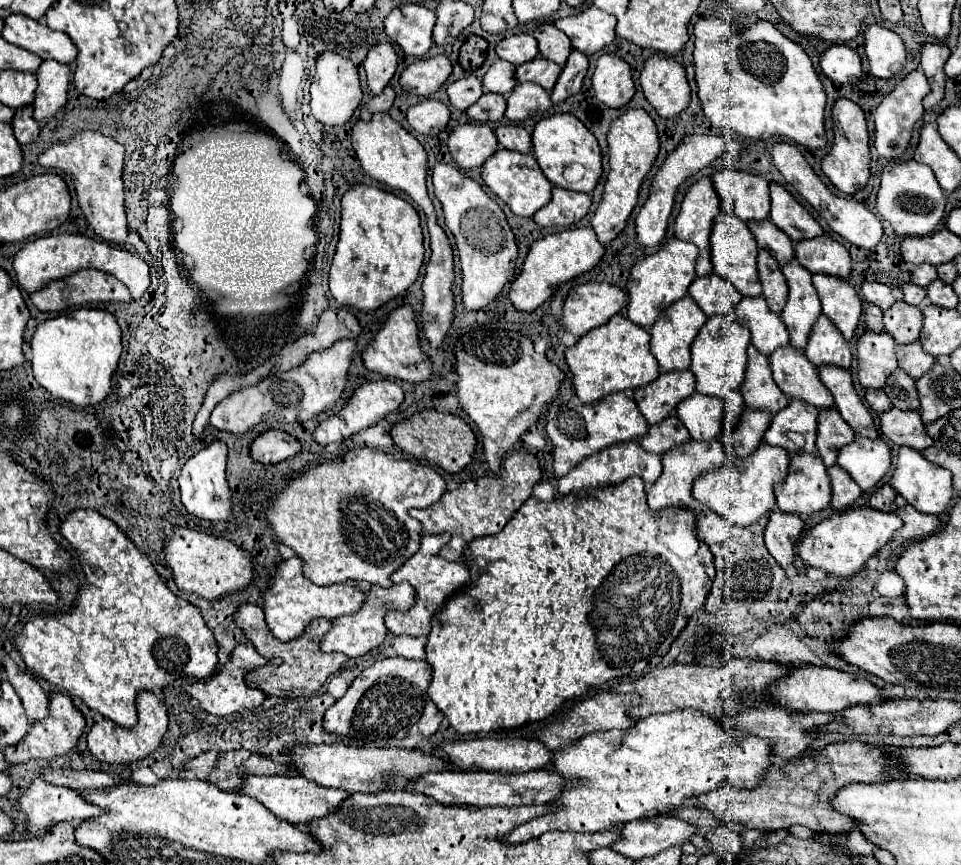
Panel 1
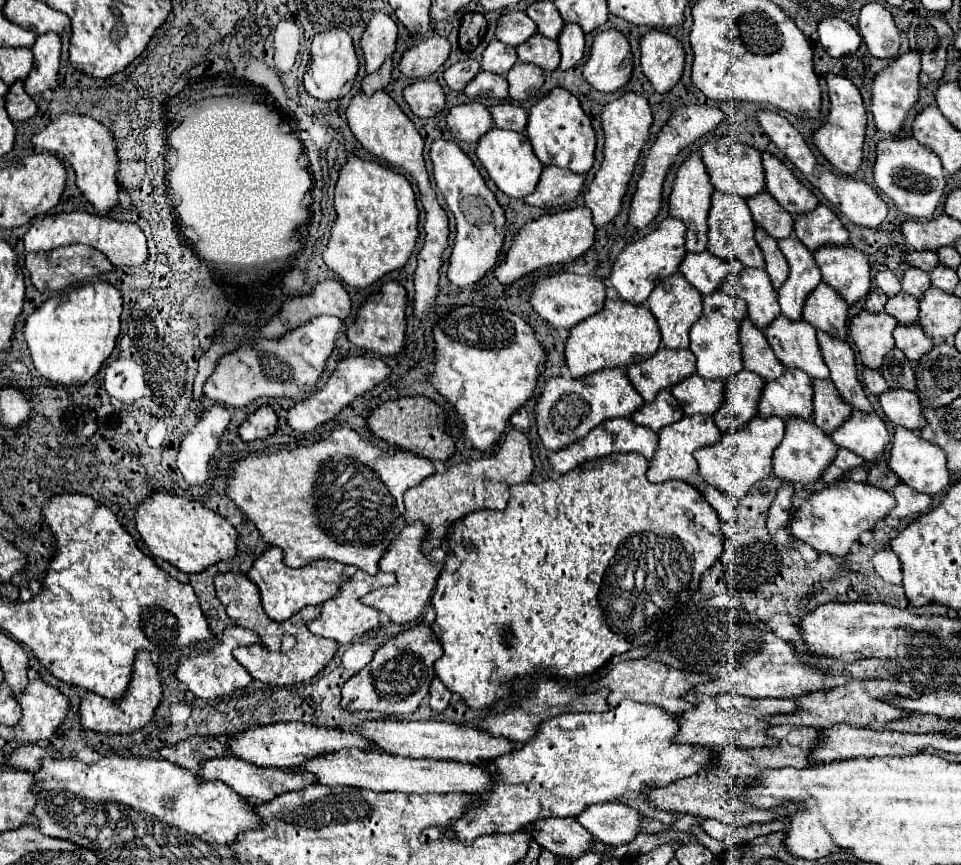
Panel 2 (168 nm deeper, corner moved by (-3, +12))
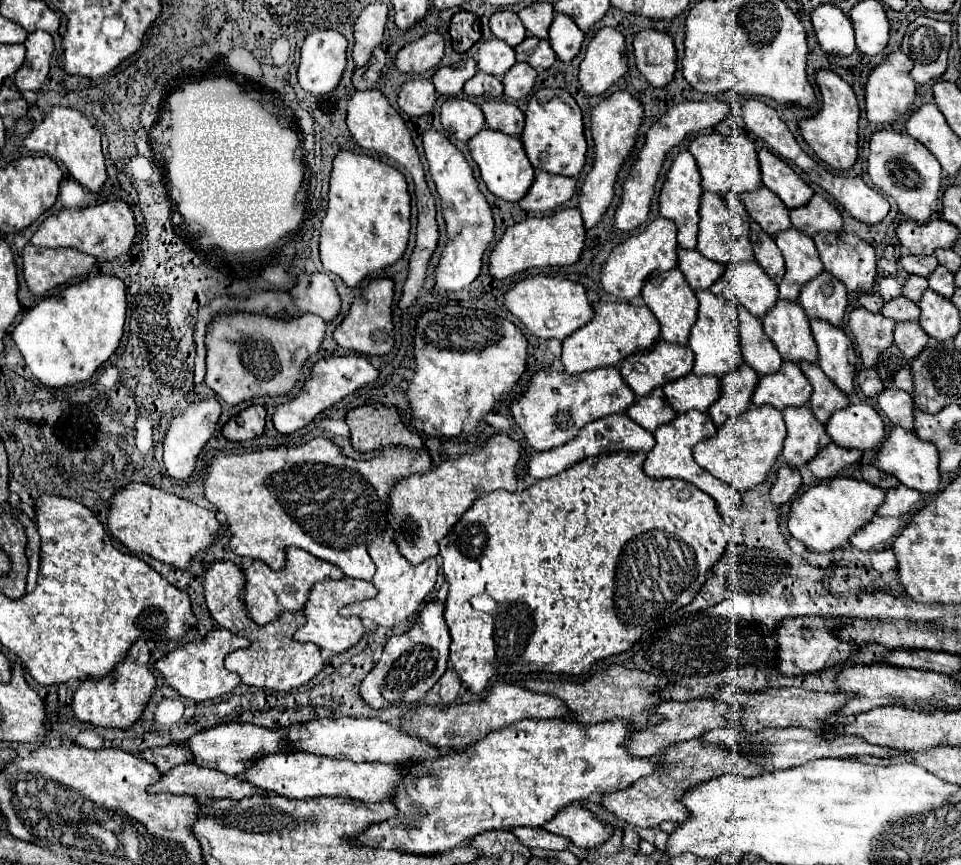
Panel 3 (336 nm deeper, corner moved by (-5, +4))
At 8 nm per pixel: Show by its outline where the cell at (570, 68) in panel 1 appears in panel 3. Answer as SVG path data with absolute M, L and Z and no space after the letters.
M555 14L553 24L549 28L549 42L555 54L563 60L569 62L575 58L575 54L581 48L583 42L583 32L577 28L577 24L565 16L565 14Z

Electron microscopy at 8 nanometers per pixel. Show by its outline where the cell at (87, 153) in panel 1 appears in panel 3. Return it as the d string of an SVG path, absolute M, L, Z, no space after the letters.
M55 106L51 108L51 112L45 116L45 120L35 126L35 130L23 140L25 148L29 152L35 154L47 154L53 160L61 160L67 170L71 172L71 176L85 188L89 188L91 192L97 192L103 182L107 180L107 172L105 172L105 158L103 158L103 150L101 150L101 134L99 130L89 122L87 116L83 116L81 112L77 112L75 108L67 108L67 106Z

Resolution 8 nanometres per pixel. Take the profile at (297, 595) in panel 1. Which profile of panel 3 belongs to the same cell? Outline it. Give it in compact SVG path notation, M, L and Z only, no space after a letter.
M287 548L287 566L283 566L283 570L275 572L265 562L253 562L245 570L245 586L241 590L241 600L245 604L249 618L253 618L253 622L263 626L263 624L277 620L281 612L303 610L313 584L321 580L329 580L329 578L339 580L343 578L343 572L337 566L325 560L319 560L301 548Z

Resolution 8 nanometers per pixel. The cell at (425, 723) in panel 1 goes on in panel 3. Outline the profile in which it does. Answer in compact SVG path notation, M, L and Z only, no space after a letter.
M449 668L449 670L443 674L443 678L441 678L441 690L439 690L443 704L453 702L453 700L457 698L459 690L461 690L461 680L457 678L457 672Z

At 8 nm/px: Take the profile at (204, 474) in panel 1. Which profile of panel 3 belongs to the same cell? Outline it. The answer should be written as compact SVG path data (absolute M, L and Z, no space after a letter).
M205 398L205 400L195 400L189 404L183 412L171 418L169 426L165 428L165 438L163 438L163 462L167 468L167 474L175 480L189 480L195 468L195 460L201 452L201 448L207 444L211 438L213 430L217 428L217 420L221 416L221 404L215 398Z

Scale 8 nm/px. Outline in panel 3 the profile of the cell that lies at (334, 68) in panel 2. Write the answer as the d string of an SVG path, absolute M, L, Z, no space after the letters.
M317 30L303 40L297 68L299 86L311 94L337 88L347 62L347 40L337 30Z

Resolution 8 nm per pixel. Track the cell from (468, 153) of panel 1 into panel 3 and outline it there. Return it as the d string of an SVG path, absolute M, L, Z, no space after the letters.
M465 98L447 100L439 112L445 132L451 132L459 140L469 140L473 134L485 128L481 108Z

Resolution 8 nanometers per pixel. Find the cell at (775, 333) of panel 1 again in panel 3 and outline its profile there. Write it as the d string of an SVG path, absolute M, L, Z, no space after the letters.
M733 262L709 290L717 296L733 296L757 318L763 318L779 298L777 284L757 262Z

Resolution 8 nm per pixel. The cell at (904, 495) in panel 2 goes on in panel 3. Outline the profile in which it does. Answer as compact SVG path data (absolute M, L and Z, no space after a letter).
M903 484L889 488L885 494L885 504L881 504L881 508L877 508L879 516L901 516L911 512L917 504L921 502L921 494L913 488L907 488Z

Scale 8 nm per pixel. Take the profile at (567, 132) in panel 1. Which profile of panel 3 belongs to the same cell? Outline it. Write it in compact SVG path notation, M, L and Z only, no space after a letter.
M561 88L537 90L527 102L525 128L521 132L521 142L535 170L545 170L561 176L577 176L585 164L587 142L583 134L581 108L573 100L573 96Z

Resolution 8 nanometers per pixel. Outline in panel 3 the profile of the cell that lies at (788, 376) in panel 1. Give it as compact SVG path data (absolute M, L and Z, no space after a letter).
M779 298L771 314L765 316L763 330L783 360L817 362L817 344L809 328L809 318L805 318L805 310L797 302L781 302Z

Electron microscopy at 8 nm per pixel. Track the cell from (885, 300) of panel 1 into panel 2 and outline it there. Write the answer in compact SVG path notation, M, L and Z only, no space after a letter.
M879 272L877 276L875 276L875 282L877 282L877 286L887 294L887 296L895 296L899 290L901 290L901 284L899 284L899 280L897 280L897 276L893 274L893 272Z

